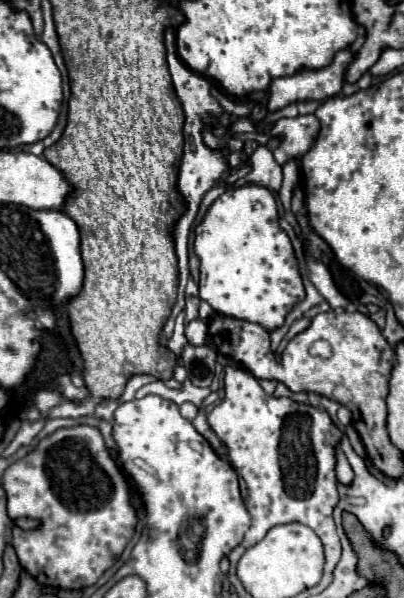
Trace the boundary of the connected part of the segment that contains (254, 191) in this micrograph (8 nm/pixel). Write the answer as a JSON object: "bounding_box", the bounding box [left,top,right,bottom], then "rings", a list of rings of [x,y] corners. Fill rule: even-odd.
{"bounding_box":[195,184,305,332],"rings":[[[247,184],[225,190],[211,204],[203,222],[195,228],[195,252],[201,260],[199,298],[209,302],[209,306],[219,314],[249,320],[261,324],[267,332],[273,332],[283,326],[285,316],[293,310],[293,306],[305,298],[305,288],[293,244],[277,222],[277,202],[273,192],[265,186]]]}

